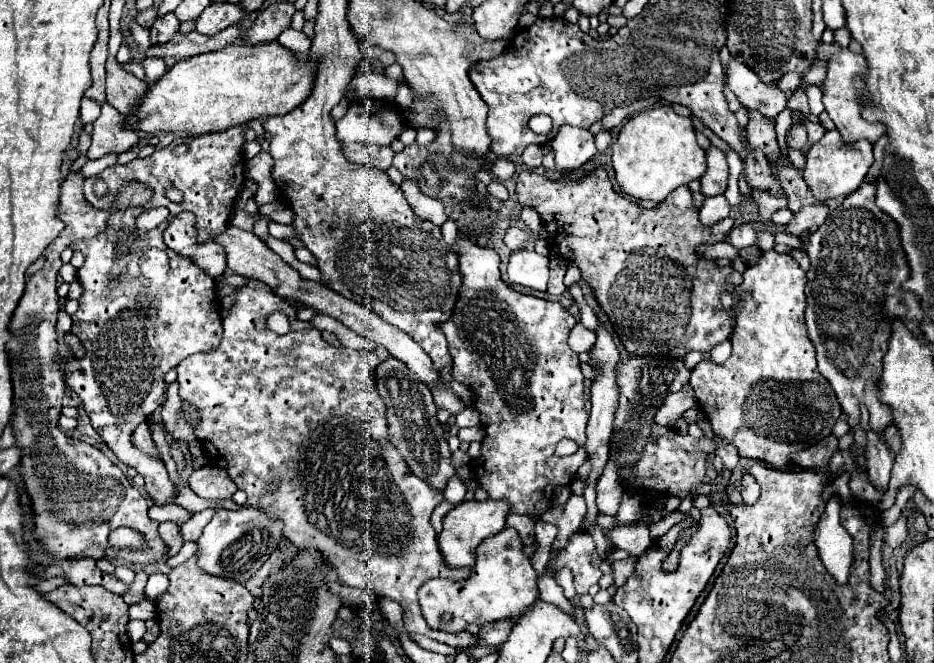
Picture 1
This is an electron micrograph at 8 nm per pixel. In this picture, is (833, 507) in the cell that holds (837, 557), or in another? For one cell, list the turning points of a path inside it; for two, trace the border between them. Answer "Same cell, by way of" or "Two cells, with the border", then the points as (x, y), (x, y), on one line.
Same cell, by way of (834, 532)

